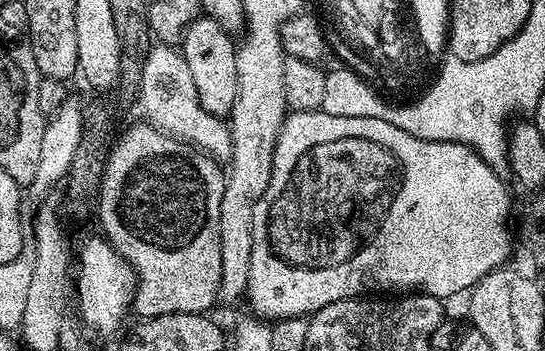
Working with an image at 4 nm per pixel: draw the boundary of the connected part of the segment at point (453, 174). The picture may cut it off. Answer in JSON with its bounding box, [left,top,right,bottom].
[246,109,514,320]

